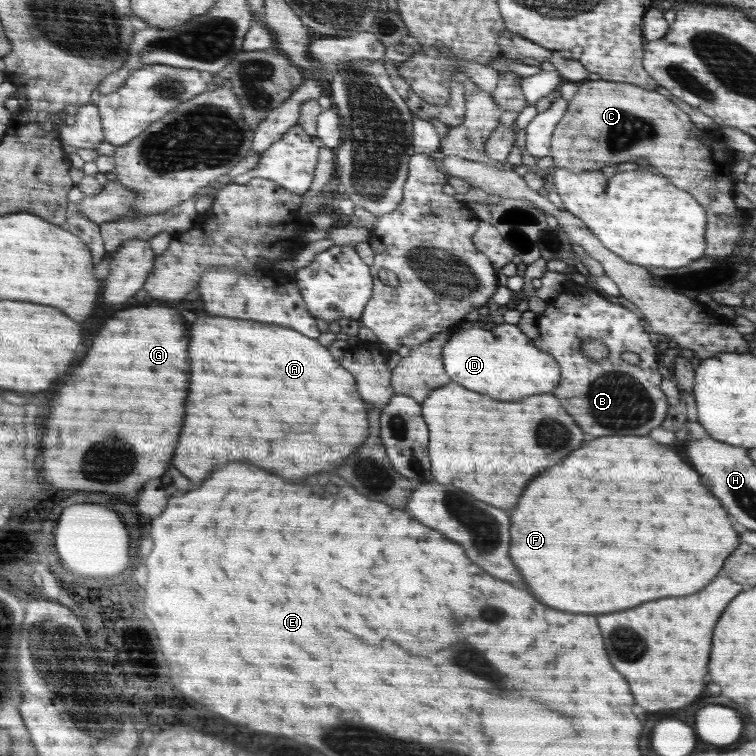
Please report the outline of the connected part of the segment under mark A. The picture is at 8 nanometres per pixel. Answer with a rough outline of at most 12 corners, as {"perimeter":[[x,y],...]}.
{"perimeter":[[192,326],[174,466],[286,480],[368,438],[354,376],[318,340]]}

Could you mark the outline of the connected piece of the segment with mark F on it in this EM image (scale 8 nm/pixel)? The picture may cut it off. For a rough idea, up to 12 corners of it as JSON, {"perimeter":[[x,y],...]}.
{"perimeter":[[586,442],[530,482],[514,562],[606,614],[694,594],[738,534],[678,452]]}

